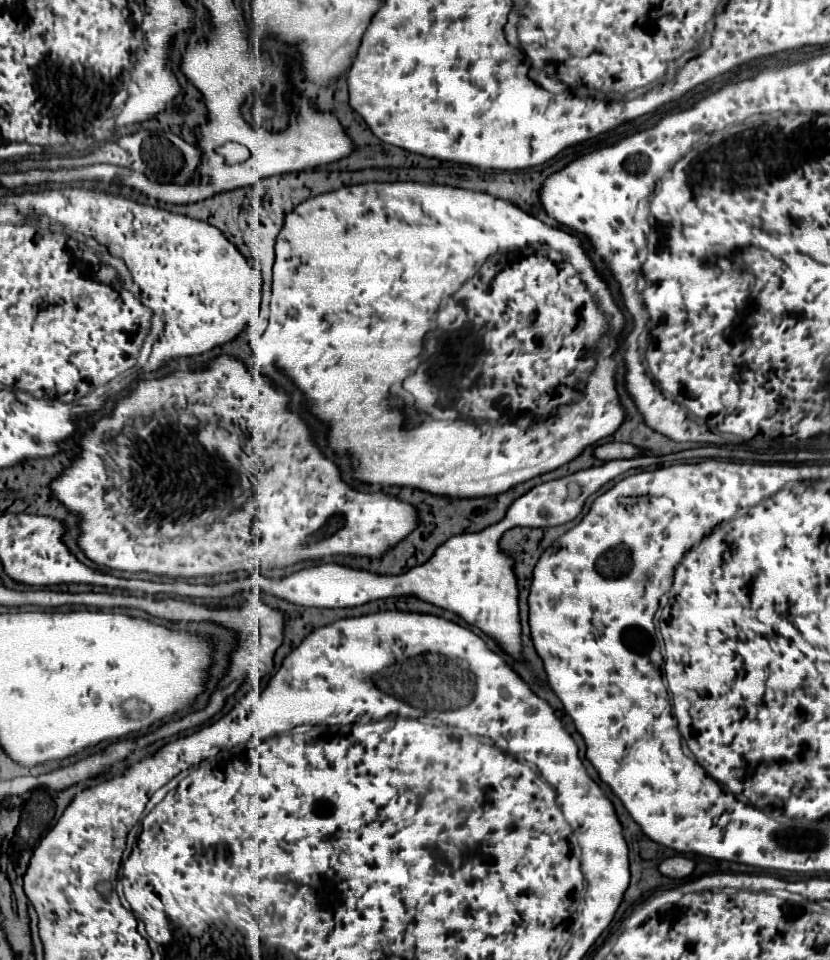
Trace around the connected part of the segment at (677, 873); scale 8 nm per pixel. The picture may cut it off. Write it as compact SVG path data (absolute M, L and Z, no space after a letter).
M672 856L672 858L666 858L658 866L658 870L668 878L686 878L694 870L694 860L684 858L684 856Z

